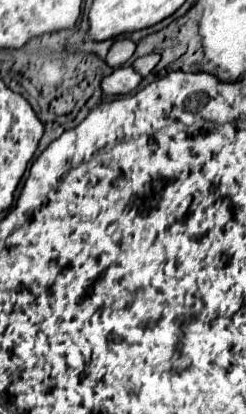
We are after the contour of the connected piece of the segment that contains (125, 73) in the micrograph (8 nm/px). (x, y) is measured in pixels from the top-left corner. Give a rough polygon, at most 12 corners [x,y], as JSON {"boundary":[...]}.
{"boundary":[[133,68],[103,78],[103,96],[129,94],[141,82]]}

